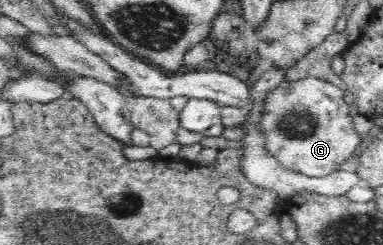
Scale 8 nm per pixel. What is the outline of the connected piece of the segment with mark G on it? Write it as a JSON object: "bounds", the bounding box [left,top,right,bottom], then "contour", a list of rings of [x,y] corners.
{"bounds":[259,76,366,177],"contour":[[[311,76],[297,82],[284,81],[269,92],[259,128],[266,137],[269,153],[279,159],[283,168],[310,177],[327,176],[339,171],[343,162],[364,146],[366,141],[357,134],[344,92]]]}

